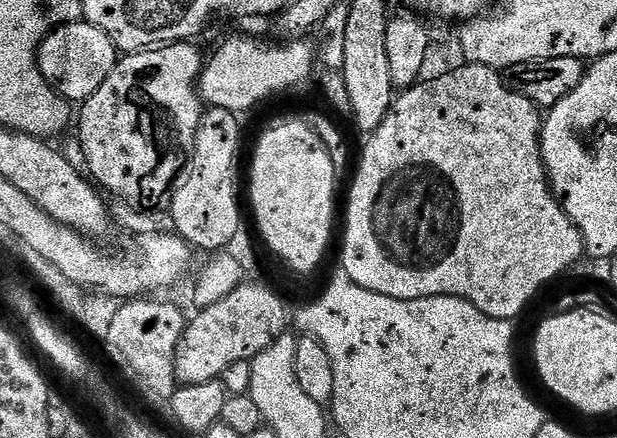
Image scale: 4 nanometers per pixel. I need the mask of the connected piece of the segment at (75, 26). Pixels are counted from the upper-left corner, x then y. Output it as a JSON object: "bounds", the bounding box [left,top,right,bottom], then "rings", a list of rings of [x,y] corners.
{"bounds":[37,19,119,103],"rings":[[[82,19],[72,21],[70,25],[58,25],[53,32],[41,42],[41,50],[37,53],[37,65],[45,82],[54,89],[60,97],[70,103],[83,103],[111,75],[119,60],[119,50],[113,46],[113,41],[99,27]]]}

